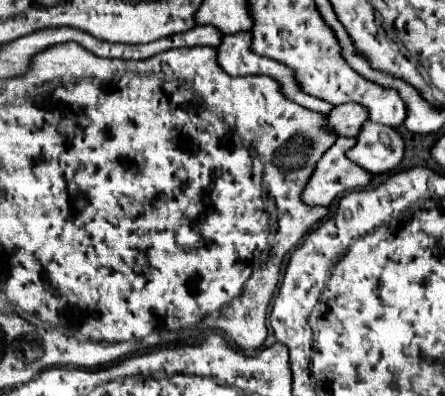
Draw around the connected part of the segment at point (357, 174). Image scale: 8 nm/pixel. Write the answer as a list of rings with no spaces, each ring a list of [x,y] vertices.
[[[336,138],[336,142],[318,160],[308,184],[302,190],[302,202],[308,206],[328,206],[344,190],[362,188],[370,182],[370,174],[348,162],[346,150],[354,146],[354,138]]]

